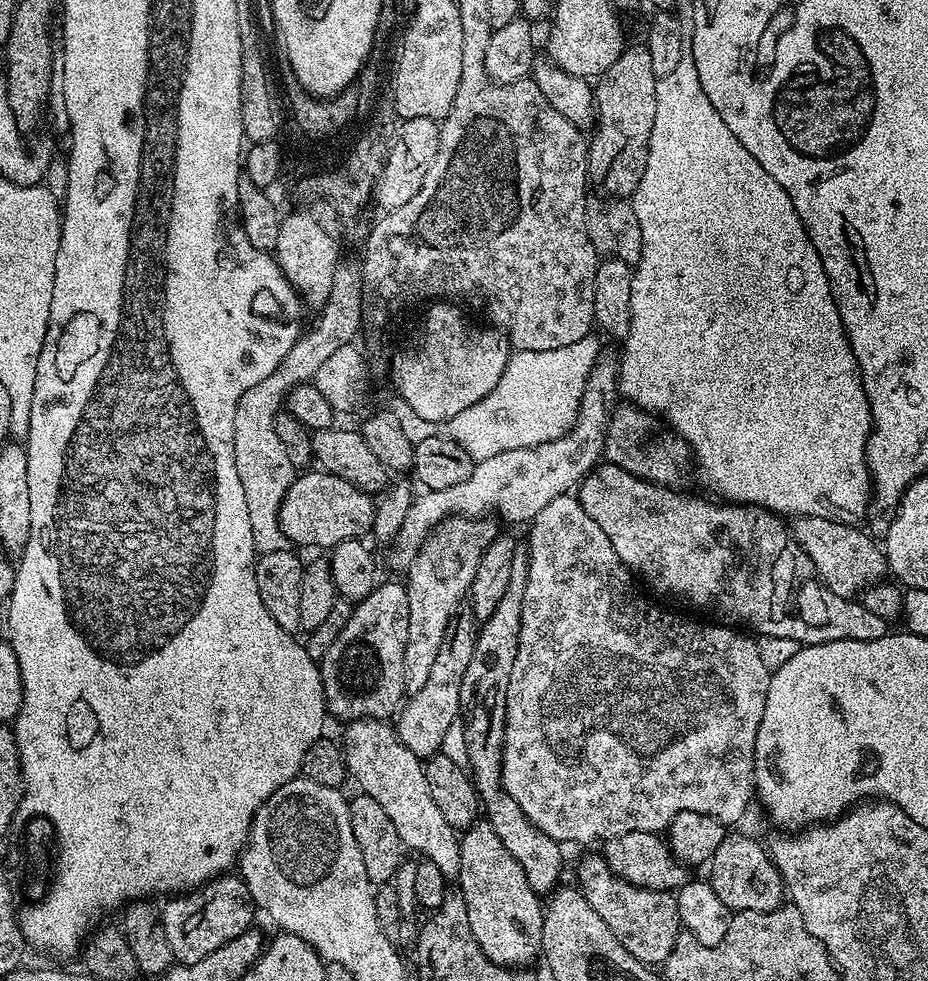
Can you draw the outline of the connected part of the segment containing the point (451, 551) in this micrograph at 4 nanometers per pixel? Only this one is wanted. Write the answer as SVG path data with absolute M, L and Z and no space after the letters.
M471 516L449 517L428 533L412 565L406 569L406 587L408 589L408 637L406 650L402 656L404 666L404 691L408 696L418 694L430 678L430 670L438 659L438 650L448 637L454 617L461 611L469 588L474 582L479 560L487 547L502 528L495 519L473 518Z

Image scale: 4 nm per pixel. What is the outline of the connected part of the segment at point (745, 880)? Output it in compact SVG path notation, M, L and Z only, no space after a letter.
M738 830L726 834L709 860L708 883L711 889L734 914L752 909L769 912L781 907L786 900L784 879L780 876L780 869L768 855L767 847L759 845L752 837L736 831Z

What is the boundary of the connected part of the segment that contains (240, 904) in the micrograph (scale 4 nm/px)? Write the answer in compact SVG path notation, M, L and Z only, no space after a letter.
M236 874L217 876L215 880L201 884L183 894L173 895L162 904L162 919L166 930L166 942L170 942L172 959L178 964L202 962L206 954L214 954L226 942L238 938L247 928L253 927L254 905L248 887Z

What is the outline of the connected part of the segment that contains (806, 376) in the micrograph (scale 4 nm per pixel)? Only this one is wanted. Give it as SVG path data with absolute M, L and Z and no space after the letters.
M685 54L670 74L656 81L654 130L648 143L646 170L630 197L630 203L642 230L642 254L632 272L629 332L622 340L624 357L618 360L619 395L625 401L634 402L637 408L663 418L688 445L694 464L696 460L700 467L701 478L714 491L725 492L729 501L763 506L776 514L792 512L793 517L817 516L836 520L839 524L859 525L860 515L873 495L872 478L864 462L864 445L872 433L872 411L822 258L818 258L818 250L814 250L786 190L782 190L782 186L758 166L754 154L730 134L718 110L714 110L706 90L702 90L702 84L698 82L691 55Z

